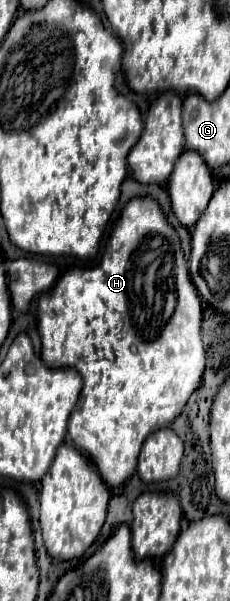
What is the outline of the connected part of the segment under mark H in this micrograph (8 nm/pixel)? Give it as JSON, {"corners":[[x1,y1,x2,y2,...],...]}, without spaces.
{"corners":[[133,197,127,207,123,209,119,221,115,223,111,235,109,235,109,243,101,255,101,259,97,261,97,265,93,267,81,267,81,269,69,269,65,271,57,283,53,285,53,289,49,289,47,293,43,293,37,299,37,317,39,317,39,335,43,341,43,349,41,349,41,357,49,367,75,367,81,377,83,377,83,391,81,397,69,417,69,441,73,445,77,445,77,449,81,449,83,453,87,453,91,457,91,461,97,465,97,471,101,473,101,477,105,479,105,483,109,487,119,487,123,485,135,471,137,467,137,453,141,451,141,445,145,441,145,437,149,433,153,433,157,427,167,427,169,421,173,421,173,417,177,417,177,413,181,413,185,401,191,397,191,393,197,389,197,385,201,383,201,375,205,371,205,349,203,349,203,341,201,341,201,301,199,301,199,293,189,277,189,269,187,269,187,261,179,243,179,235,175,233,175,229,169,225,169,221,165,219,159,203,151,197]]}

